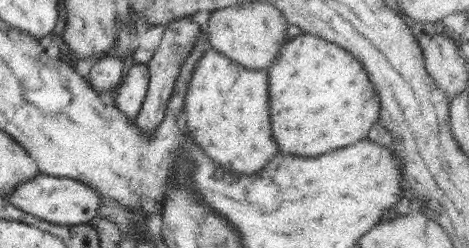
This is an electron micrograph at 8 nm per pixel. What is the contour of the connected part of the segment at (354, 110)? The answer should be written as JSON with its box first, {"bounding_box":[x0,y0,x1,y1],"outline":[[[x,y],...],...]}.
{"bounding_box":[267,34,379,157],"outline":[[[301,34],[297,37],[289,38],[282,44],[279,50],[277,59],[273,61],[273,65],[267,69],[268,78],[268,93],[269,93],[269,115],[271,117],[271,129],[273,129],[273,137],[277,141],[277,146],[281,154],[293,154],[295,156],[315,157],[323,155],[324,153],[344,148],[349,145],[354,145],[363,139],[368,139],[368,134],[372,125],[378,122],[379,119],[379,96],[373,89],[370,79],[367,78],[367,72],[363,68],[363,64],[359,60],[355,60],[353,56],[337,44],[323,40],[321,37],[316,37],[310,34]]]}

